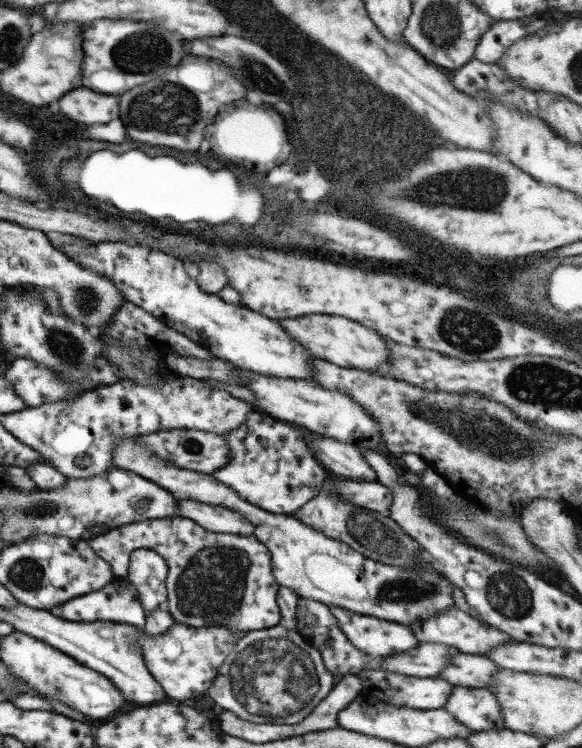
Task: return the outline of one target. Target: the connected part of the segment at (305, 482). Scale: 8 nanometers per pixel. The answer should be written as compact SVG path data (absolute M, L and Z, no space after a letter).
M265 412L245 415L245 422L222 435L230 452L226 465L210 475L253 506L271 514L290 515L313 498L321 488L325 472L319 468L303 442L299 430L282 424Z

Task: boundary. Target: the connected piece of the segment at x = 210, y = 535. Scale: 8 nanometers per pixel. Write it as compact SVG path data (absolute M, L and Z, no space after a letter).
M177 516L147 519L131 524L122 524L97 535L88 541L91 550L97 553L110 567L114 577L126 577L128 557L134 548L146 548L156 552L167 565L165 577L166 604L164 605L174 623L190 627L227 627L230 631L261 630L275 626L281 616L275 583L270 567L270 552L253 534L239 536L227 533L209 532L193 520Z

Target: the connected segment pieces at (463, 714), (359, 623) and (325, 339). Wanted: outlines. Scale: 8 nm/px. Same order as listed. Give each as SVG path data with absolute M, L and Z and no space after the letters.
M452 686L442 708L472 731L504 728L501 707L486 688Z
M331 605L327 608L333 614L342 634L349 640L353 648L357 648L359 652L363 652L365 656L371 658L371 665L379 666L379 660L383 660L387 656L401 654L401 652L409 652L411 648L415 648L419 644L419 641L413 637L413 633L405 625L374 619L371 616L357 615Z
M305 315L295 318L280 318L276 319L276 321L294 342L298 342L312 358L326 360L341 368L354 368L375 373L383 372L388 367L390 352L388 352L386 342L389 340L379 336L374 330L365 328L365 326L354 320L349 320L343 316Z

